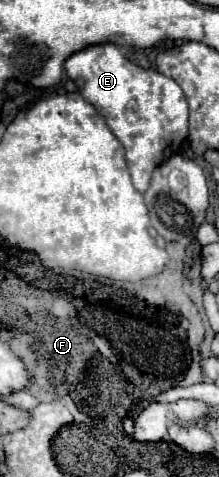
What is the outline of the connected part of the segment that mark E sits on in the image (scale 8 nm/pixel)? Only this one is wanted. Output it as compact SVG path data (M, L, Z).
M108 42L92 44L70 54L64 66L76 82L78 92L100 112L124 146L132 184L138 192L144 192L150 184L152 170L168 156L174 156L188 136L188 104L182 88L158 70L132 64Z

